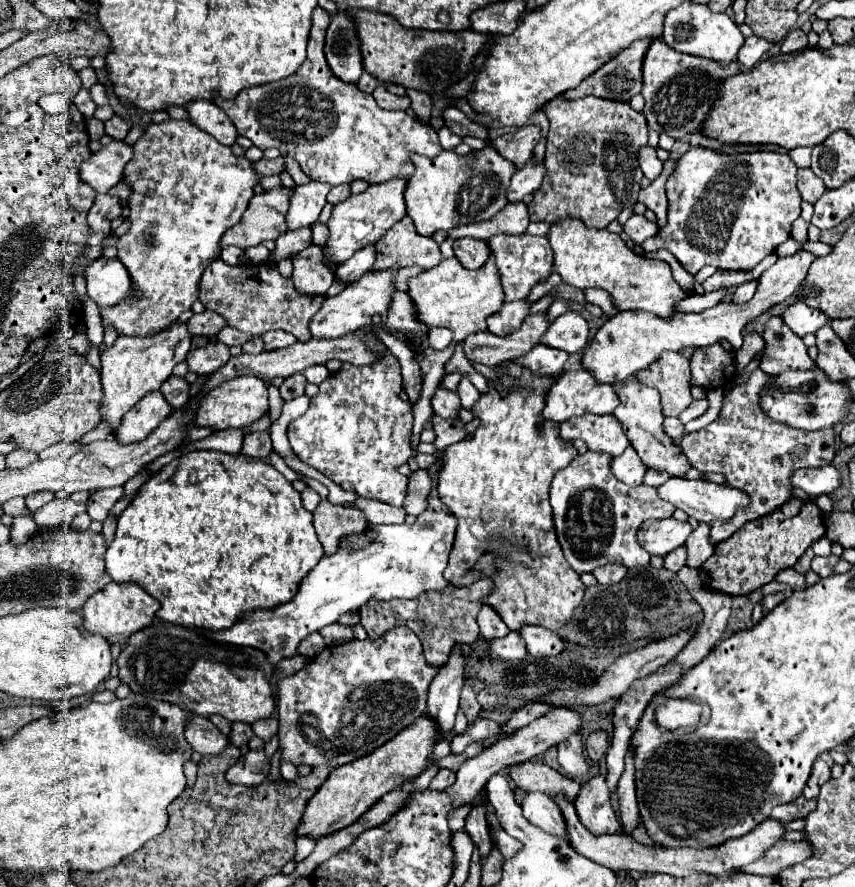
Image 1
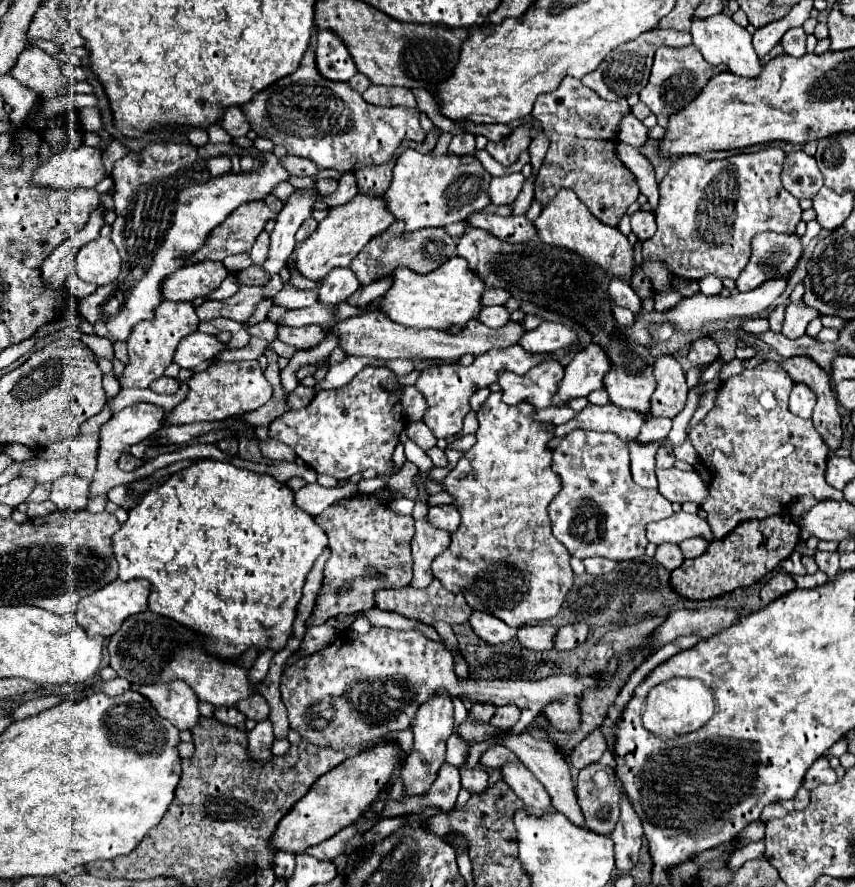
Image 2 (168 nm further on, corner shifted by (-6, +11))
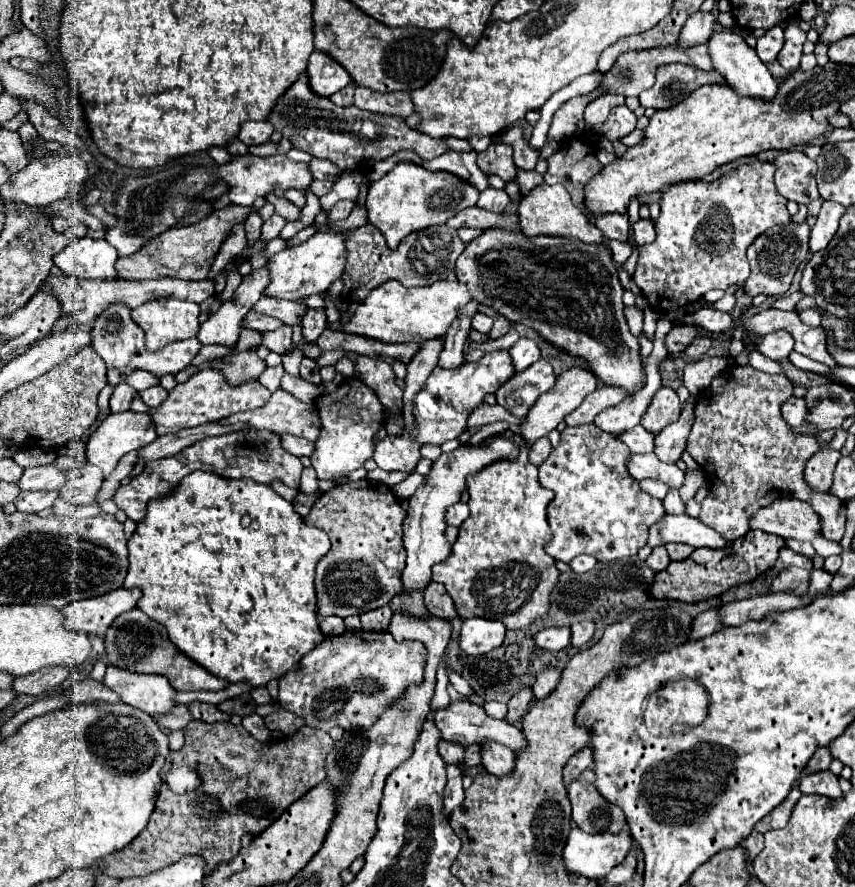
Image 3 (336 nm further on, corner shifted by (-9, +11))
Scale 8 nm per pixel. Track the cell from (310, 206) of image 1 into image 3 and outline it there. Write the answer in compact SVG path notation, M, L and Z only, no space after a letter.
M261 267L251 271L251 275L243 277L243 283L235 291L235 295L223 303L215 315L211 315L197 335L203 345L219 343L233 347L239 339L239 321L247 315L247 311L261 299L265 285L269 285L269 267Z

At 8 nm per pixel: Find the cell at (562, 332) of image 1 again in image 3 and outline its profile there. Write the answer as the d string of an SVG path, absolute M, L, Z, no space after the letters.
M521 337L511 349L509 349L511 357L513 357L513 365L515 365L515 371L523 371L527 369L529 365L533 365L535 361L541 359L541 349L539 345L533 341L533 339L527 339L527 337Z

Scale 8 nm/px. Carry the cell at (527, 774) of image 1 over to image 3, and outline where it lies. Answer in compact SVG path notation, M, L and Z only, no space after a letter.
M469 745L465 751L465 763L467 763L467 767L477 767L477 765L481 765L481 745Z

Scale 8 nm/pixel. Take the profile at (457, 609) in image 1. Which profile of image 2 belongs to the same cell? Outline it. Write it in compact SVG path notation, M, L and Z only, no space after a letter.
M434 579L428 587L424 589L414 589L414 587L402 587L402 589L384 589L376 593L376 607L382 611L396 611L404 617L410 619L418 619L426 625L432 625L434 621L446 621L448 625L456 625L456 623L466 623L470 617L470 607L466 605L462 593L454 595L450 593L438 579Z

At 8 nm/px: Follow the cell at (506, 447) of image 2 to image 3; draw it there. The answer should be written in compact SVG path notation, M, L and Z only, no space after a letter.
M503 431L501 437L513 441L519 447L517 461L501 459L475 475L467 477L467 491L469 491L469 509L471 515L461 523L459 537L453 543L451 555L433 567L433 581L443 583L447 593L457 605L457 613L461 619L467 617L485 617L497 619L507 625L507 629L523 629L531 625L535 619L545 617L549 613L551 593L559 581L559 569L555 559L545 553L545 545L549 543L549 521L547 521L547 507L549 499L553 499L553 491L545 489L537 481L537 465L529 461L529 447L517 433Z

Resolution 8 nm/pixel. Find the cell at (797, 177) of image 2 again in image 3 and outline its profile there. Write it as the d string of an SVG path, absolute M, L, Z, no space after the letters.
M781 151L773 165L777 167L775 171L777 191L785 199L807 205L821 197L815 181L817 163L809 159L803 151Z

